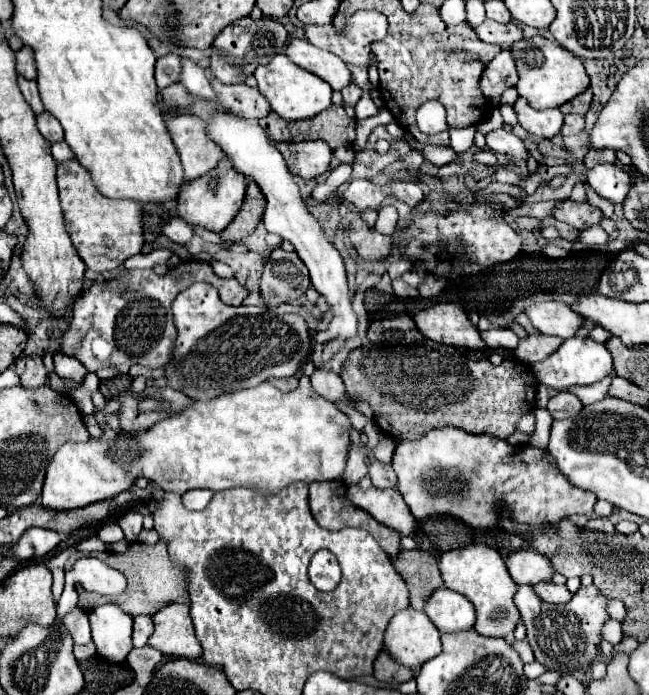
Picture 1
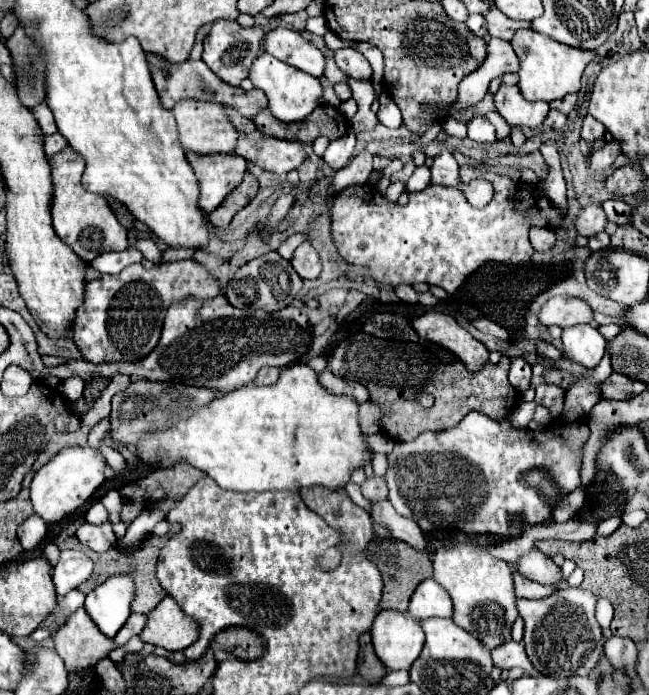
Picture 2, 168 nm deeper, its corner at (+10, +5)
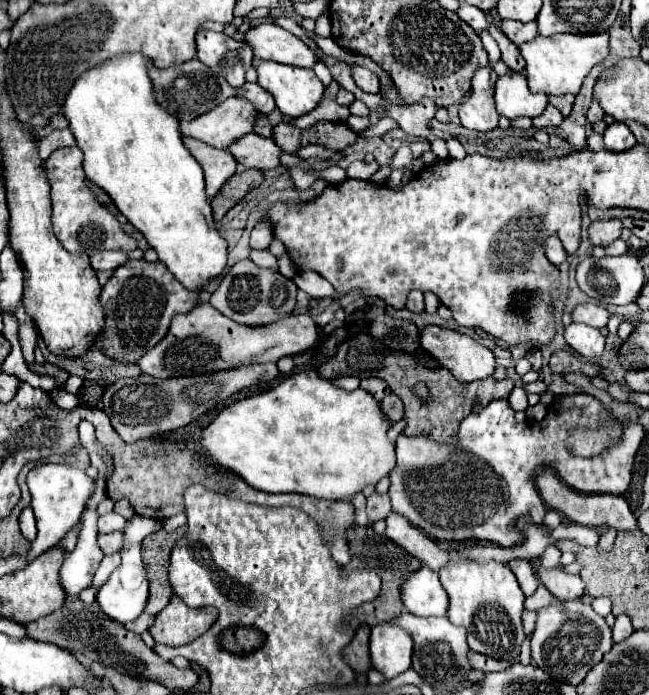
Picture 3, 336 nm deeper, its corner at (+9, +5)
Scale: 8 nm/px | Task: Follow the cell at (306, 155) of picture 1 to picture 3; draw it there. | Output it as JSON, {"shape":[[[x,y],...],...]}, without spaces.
{"shape":[[[256,133],[236,139],[228,147],[228,151],[242,167],[252,167],[260,171],[276,169],[280,165],[280,153],[282,153],[282,149],[278,149],[278,145],[272,139],[266,139]]]}

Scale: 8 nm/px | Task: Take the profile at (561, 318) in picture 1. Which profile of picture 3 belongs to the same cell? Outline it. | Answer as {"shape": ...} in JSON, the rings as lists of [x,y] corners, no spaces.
{"shape":[[[584,303],[584,305],[578,305],[572,311],[572,319],[578,321],[578,323],[588,323],[588,325],[592,325],[596,329],[602,329],[602,327],[606,327],[606,323],[610,319],[610,313],[600,305]]]}

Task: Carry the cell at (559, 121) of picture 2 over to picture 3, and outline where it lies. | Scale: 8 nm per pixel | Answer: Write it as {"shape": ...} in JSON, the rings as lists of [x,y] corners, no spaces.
{"shape":[[[548,105],[542,115],[532,119],[532,123],[536,129],[548,129],[548,127],[558,127],[562,123],[562,119],[564,119],[562,113],[554,105]]]}

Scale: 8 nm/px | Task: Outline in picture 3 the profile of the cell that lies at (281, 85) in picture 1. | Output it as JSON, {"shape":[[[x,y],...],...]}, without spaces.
{"shape":[[[262,61],[256,71],[258,83],[274,95],[276,107],[292,119],[316,109],[326,91],[312,69]]]}

